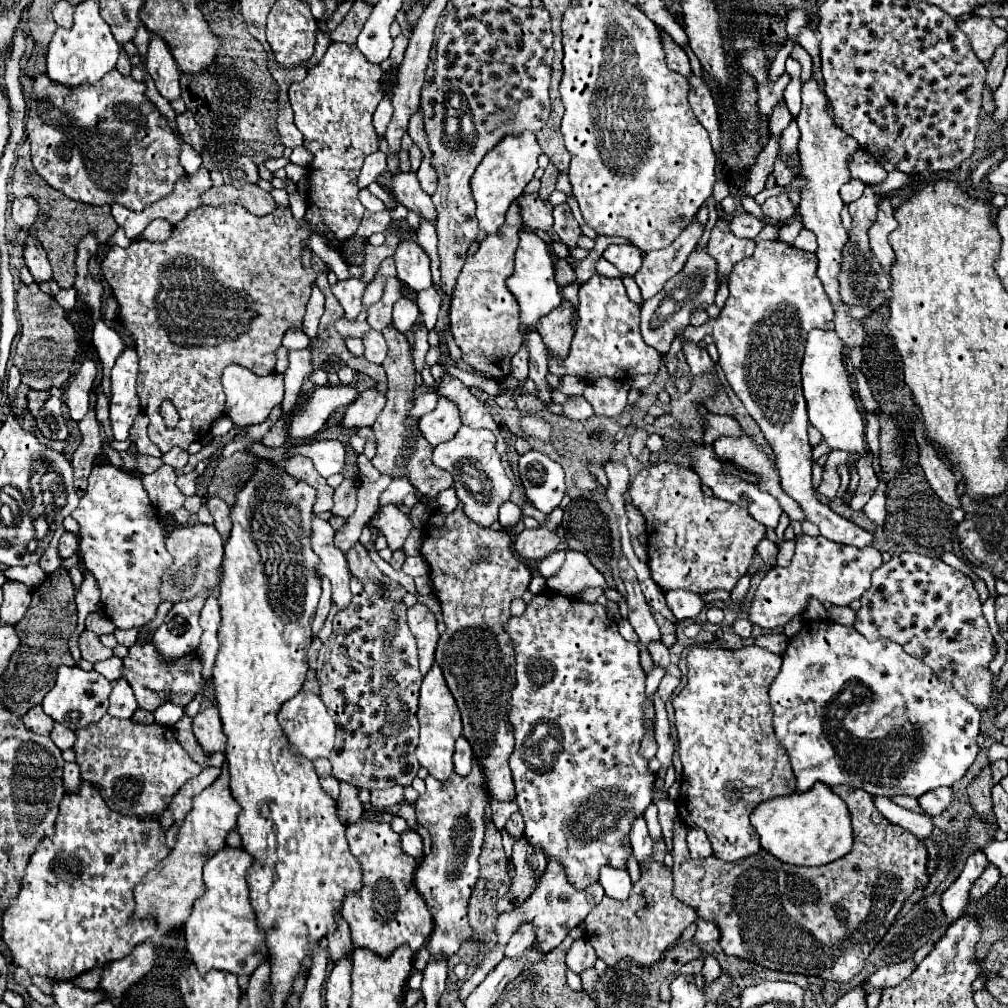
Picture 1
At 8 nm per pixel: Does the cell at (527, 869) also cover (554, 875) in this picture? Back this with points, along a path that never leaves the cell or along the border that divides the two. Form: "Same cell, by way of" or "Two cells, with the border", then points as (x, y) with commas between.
Two cells, with the border (516, 907), (521, 906), (523, 902), (527, 901), (527, 898), (531, 897), (531, 894), (534, 894), (538, 884), (538, 877), (543, 875), (549, 860)

